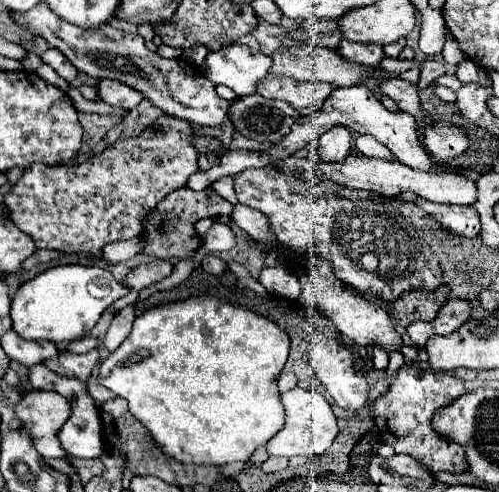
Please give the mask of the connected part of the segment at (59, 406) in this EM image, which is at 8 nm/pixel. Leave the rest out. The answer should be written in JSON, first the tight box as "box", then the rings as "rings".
{"box":[16,390,71,458],"rings":[[[30,390],[16,406],[16,416],[22,426],[36,438],[36,450],[44,458],[66,458],[66,450],[56,438],[56,432],[71,415],[68,399],[58,392]]]}

